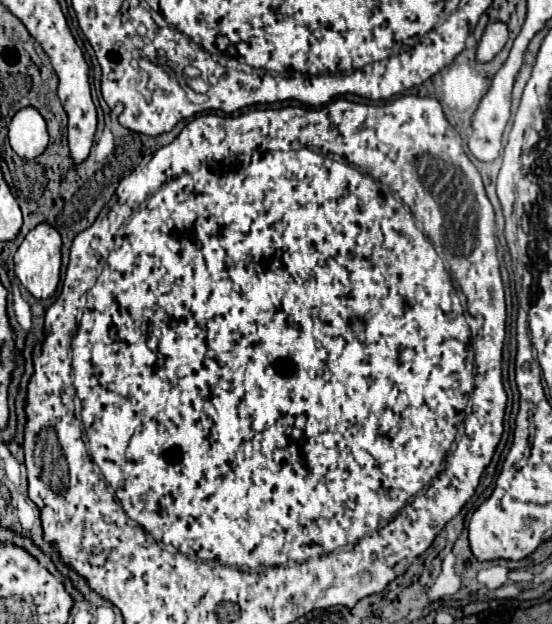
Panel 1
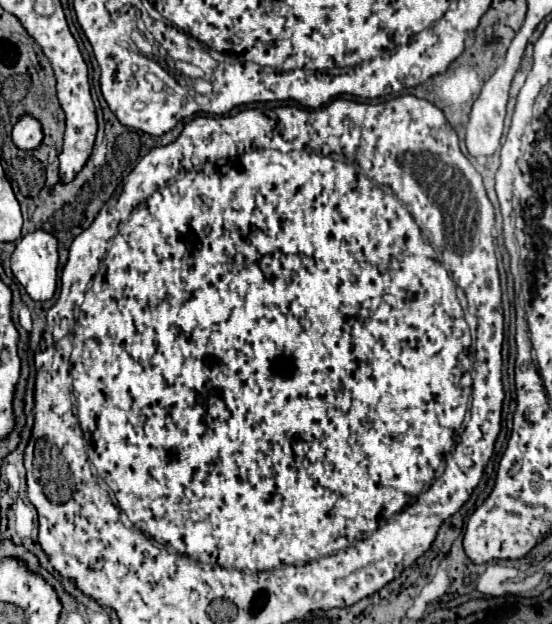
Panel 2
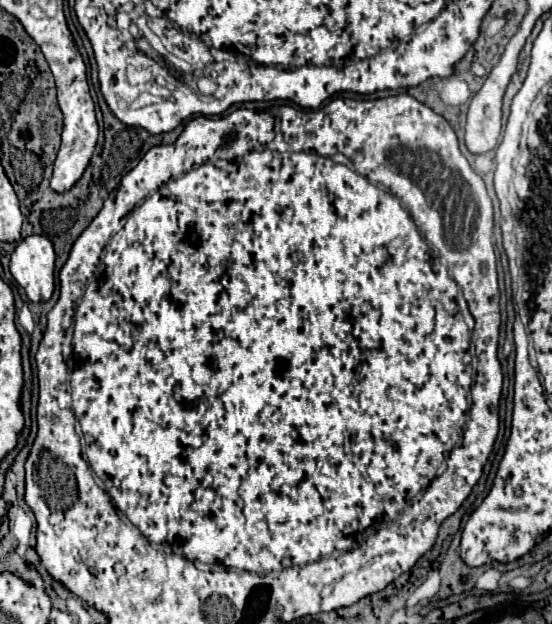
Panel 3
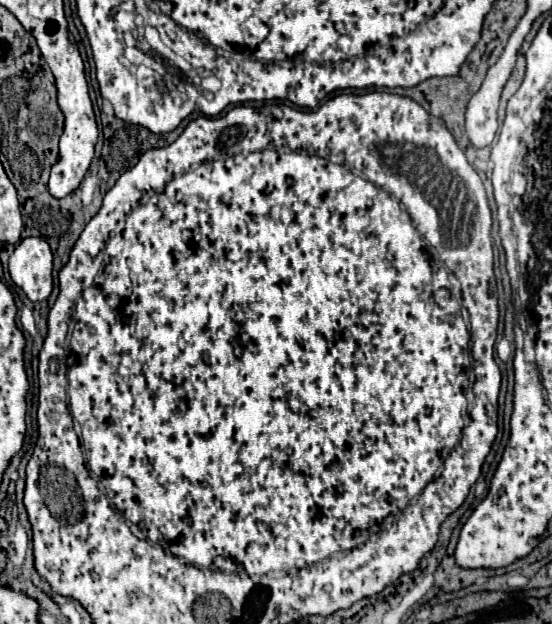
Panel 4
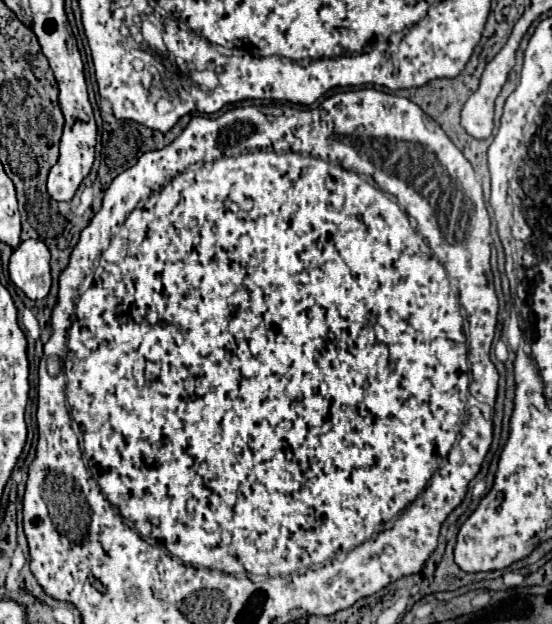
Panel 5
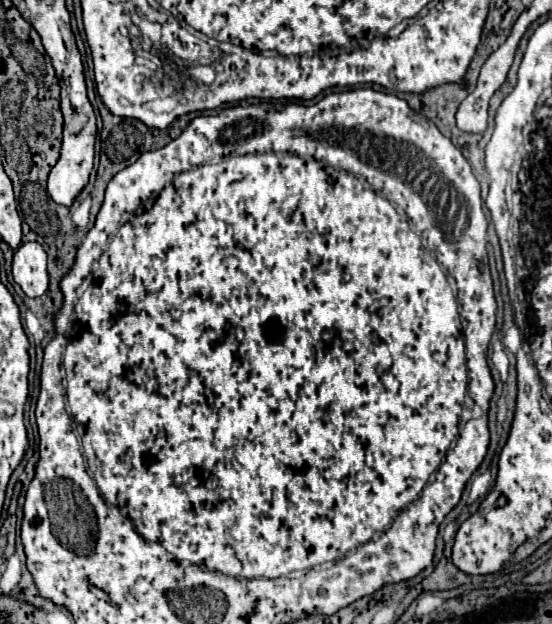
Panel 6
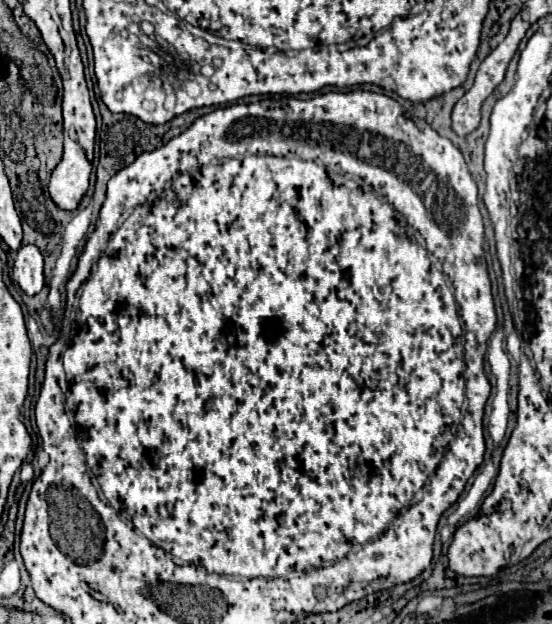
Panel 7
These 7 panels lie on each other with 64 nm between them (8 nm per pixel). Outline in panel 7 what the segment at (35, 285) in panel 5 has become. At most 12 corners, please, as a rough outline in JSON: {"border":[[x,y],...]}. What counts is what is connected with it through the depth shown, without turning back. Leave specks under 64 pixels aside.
{"border":[[26,244],[14,260],[12,280],[34,296],[46,286],[44,256]]}

